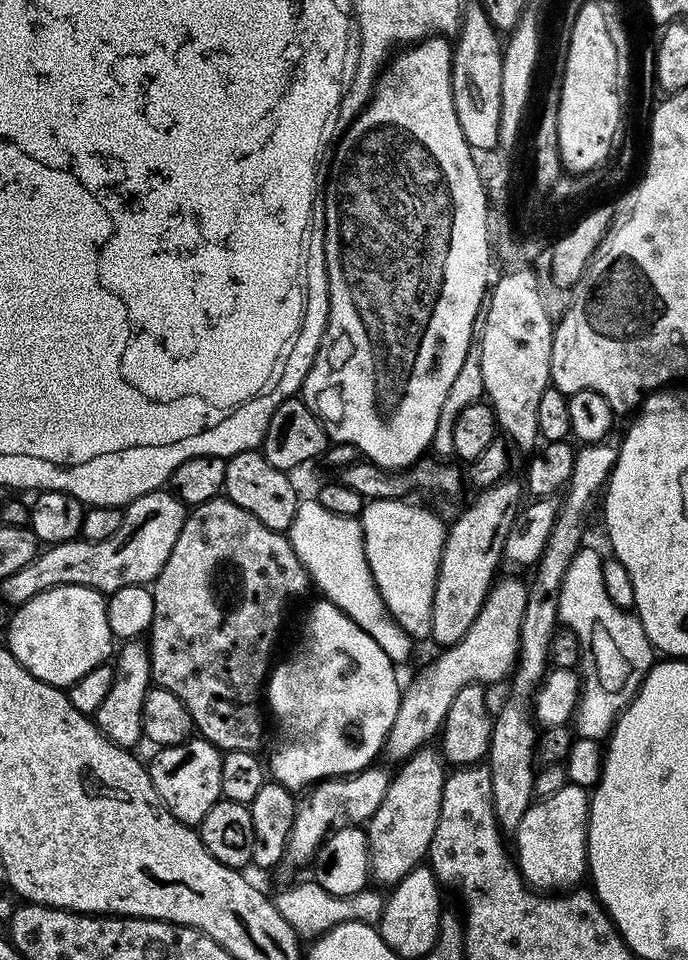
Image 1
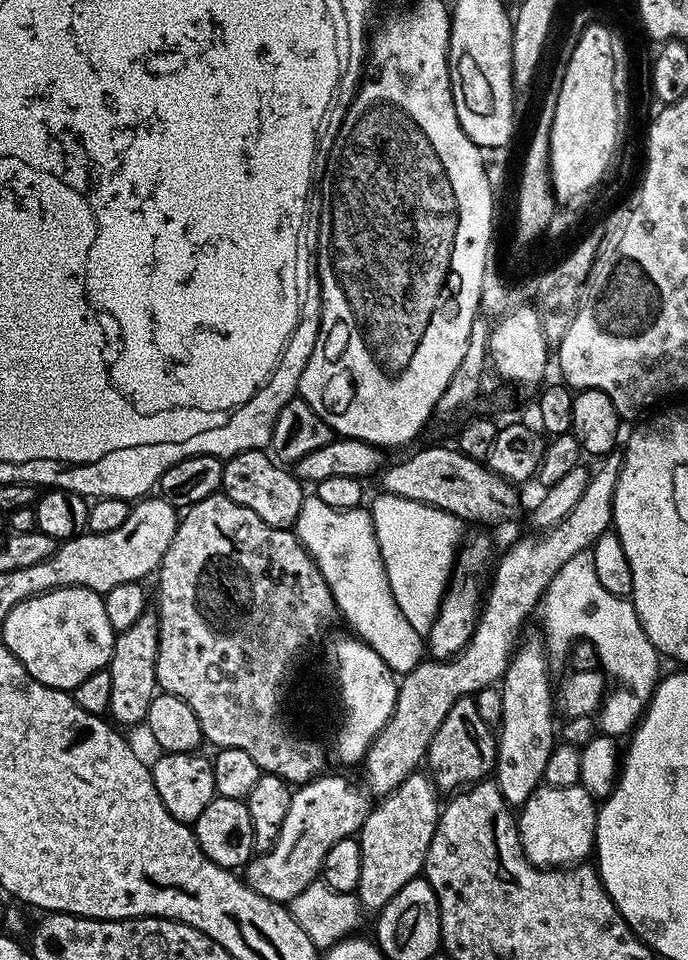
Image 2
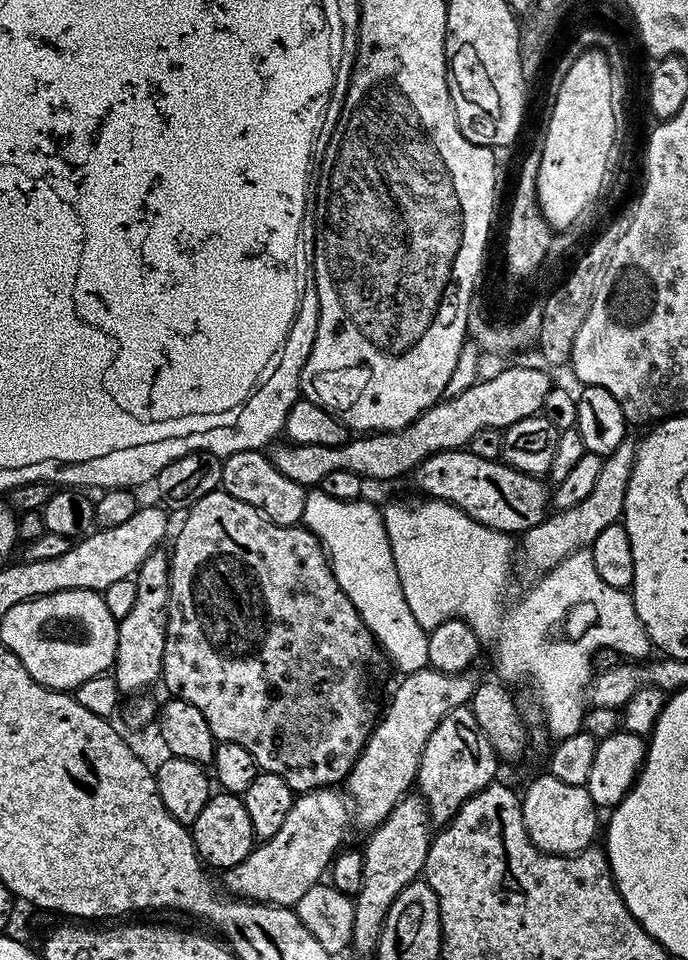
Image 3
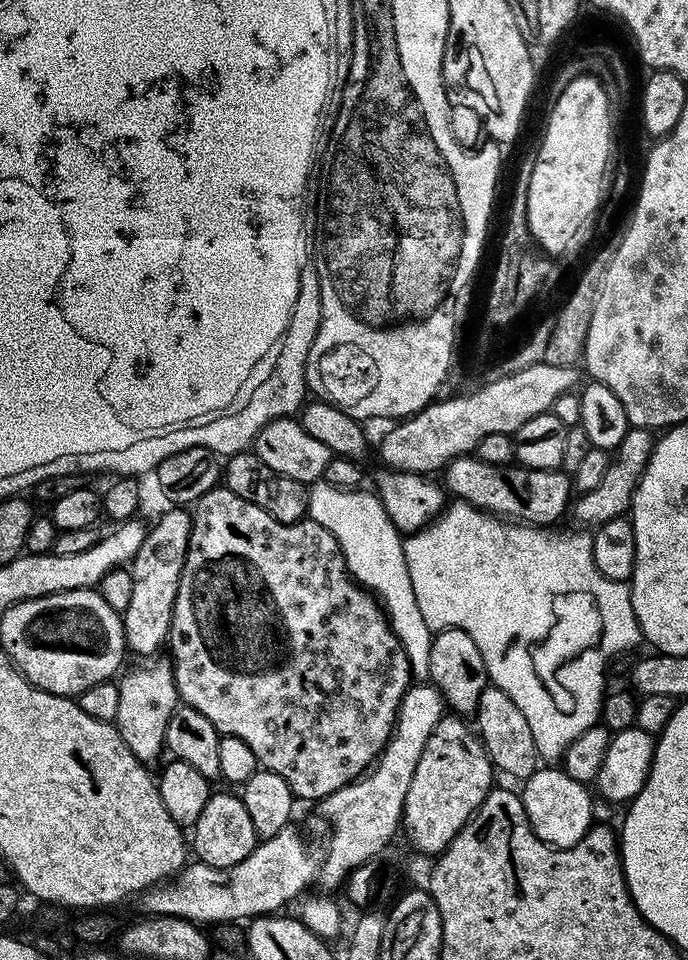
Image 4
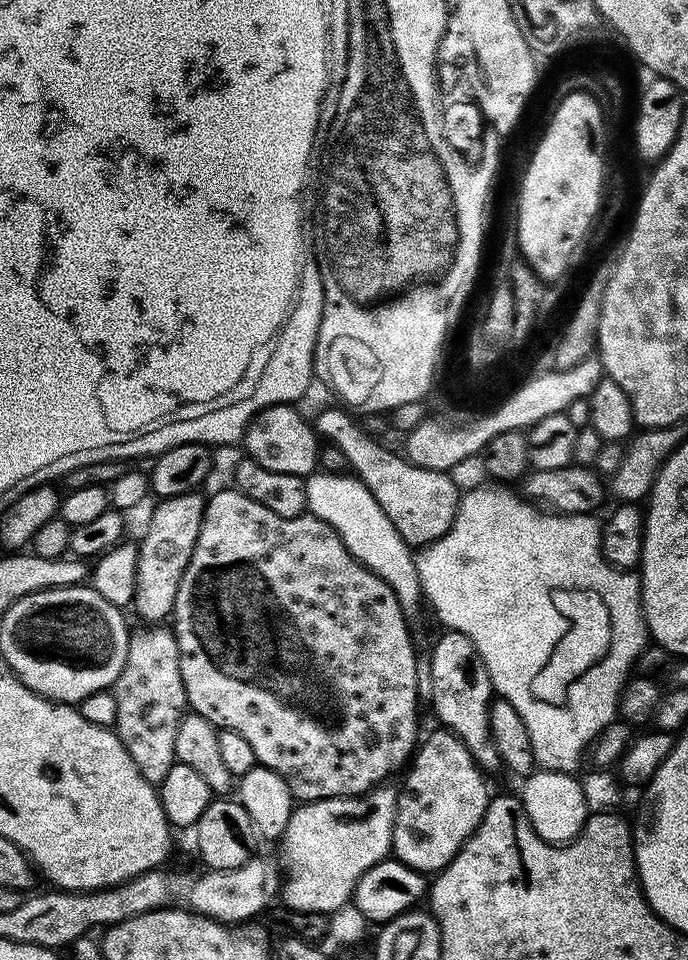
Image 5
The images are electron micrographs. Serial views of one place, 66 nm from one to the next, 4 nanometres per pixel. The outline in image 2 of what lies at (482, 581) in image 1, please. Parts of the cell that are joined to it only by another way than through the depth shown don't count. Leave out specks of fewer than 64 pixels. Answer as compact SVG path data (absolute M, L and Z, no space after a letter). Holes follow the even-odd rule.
M469 535L460 545L455 561L456 573L448 583L440 609L426 637L426 652L431 659L450 660L472 641L478 613L482 607L482 584L480 588L480 580L476 576L489 571L490 561L493 559L491 556L492 540L488 536ZM488 559L490 559L489 564Z

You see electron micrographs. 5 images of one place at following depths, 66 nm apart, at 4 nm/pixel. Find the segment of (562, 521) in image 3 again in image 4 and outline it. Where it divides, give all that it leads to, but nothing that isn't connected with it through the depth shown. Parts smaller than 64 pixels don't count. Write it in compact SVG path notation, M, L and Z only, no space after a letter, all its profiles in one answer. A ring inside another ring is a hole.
M629 427L626 438L622 438L620 445L614 449L614 455L609 459L608 469L602 482L598 482L598 486L594 486L594 490L575 497L570 512L571 515L576 515L576 520L580 523L577 525L599 526L610 522L611 519L623 517L631 509L634 490L646 470L653 443L653 429Z

